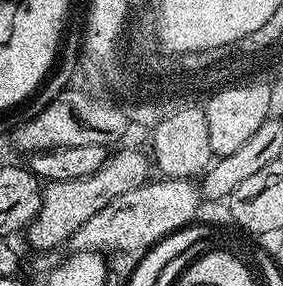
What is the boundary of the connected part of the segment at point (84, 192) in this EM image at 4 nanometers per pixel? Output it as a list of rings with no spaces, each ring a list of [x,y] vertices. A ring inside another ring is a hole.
[[[118,149],[108,156],[101,168],[85,179],[48,181],[43,185],[43,202],[25,230],[25,238],[32,245],[32,250],[55,251],[60,248],[58,245],[66,246],[77,227],[84,225],[88,219],[93,219],[101,207],[113,203],[117,195],[125,195],[125,191],[133,191],[147,184],[153,173],[152,158],[148,154],[146,157],[139,149]]]

